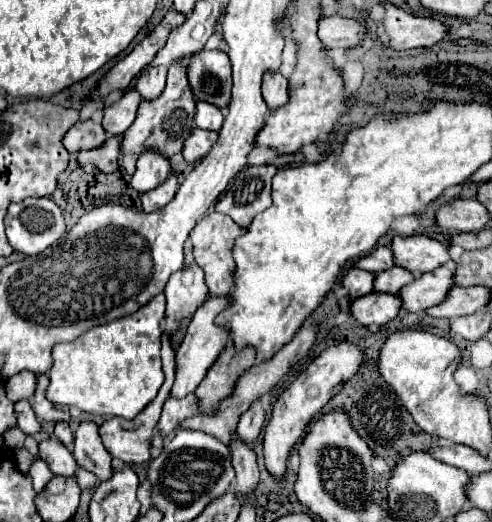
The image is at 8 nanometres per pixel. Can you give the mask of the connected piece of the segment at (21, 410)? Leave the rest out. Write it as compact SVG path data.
M20 401L16 403L16 417L18 417L18 427L20 431L24 431L26 435L34 435L42 431L42 425L38 423L32 407L28 401Z

